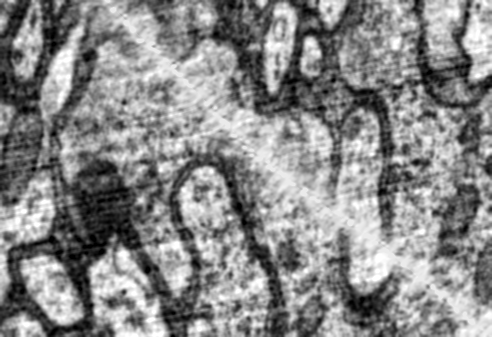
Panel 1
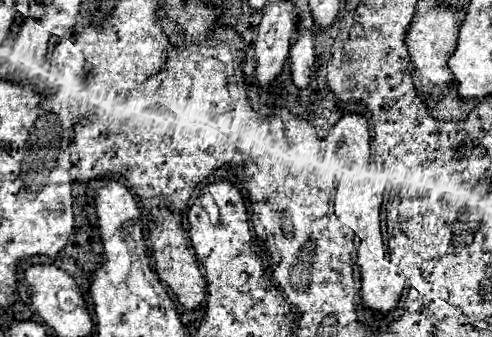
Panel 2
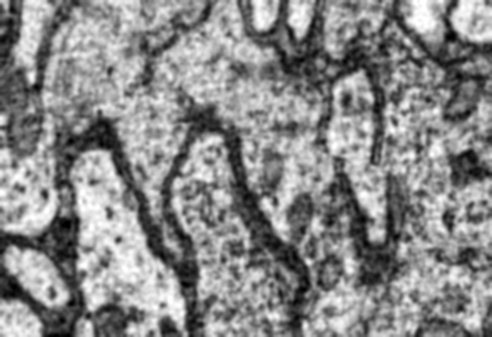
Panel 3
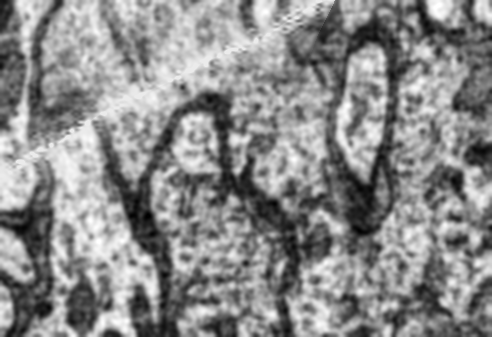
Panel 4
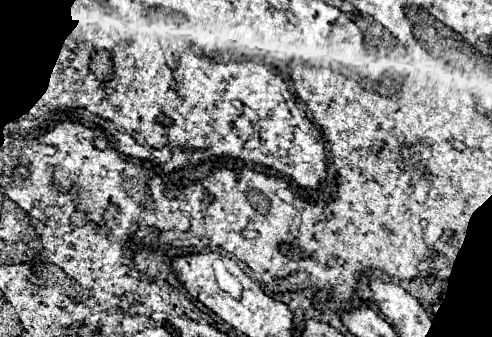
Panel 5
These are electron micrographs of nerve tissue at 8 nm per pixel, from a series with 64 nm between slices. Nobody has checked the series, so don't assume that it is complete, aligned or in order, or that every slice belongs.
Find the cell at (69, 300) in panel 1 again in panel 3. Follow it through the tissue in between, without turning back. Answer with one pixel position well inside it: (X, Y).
(35, 272)

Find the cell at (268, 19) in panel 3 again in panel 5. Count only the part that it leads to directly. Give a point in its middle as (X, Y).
(405, 313)

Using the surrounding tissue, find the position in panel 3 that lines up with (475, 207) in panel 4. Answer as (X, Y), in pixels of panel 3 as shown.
(487, 218)

